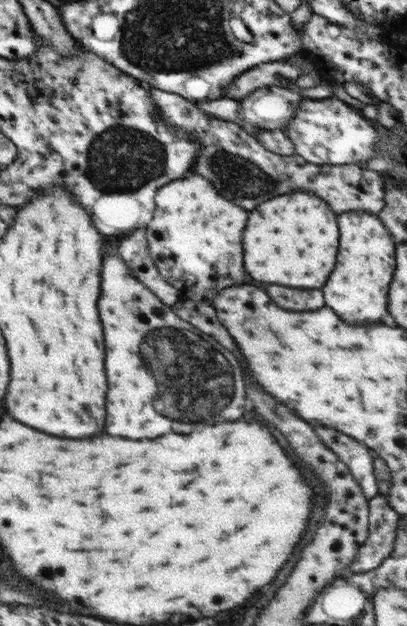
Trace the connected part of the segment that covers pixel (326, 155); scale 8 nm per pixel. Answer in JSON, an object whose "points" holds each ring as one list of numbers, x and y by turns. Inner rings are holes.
{"points":[[338,97,307,99,300,101,295,117,283,130,293,140,296,155,311,164,354,164,359,167,374,156,374,144,378,142,376,130,360,116,357,108,344,104]]}

